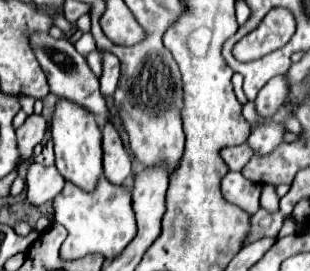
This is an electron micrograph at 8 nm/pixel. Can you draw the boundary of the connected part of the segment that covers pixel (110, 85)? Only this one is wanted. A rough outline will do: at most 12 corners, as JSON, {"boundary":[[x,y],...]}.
{"boundary":[[115,54],[103,56],[101,92],[111,96],[119,82],[119,60]]}

